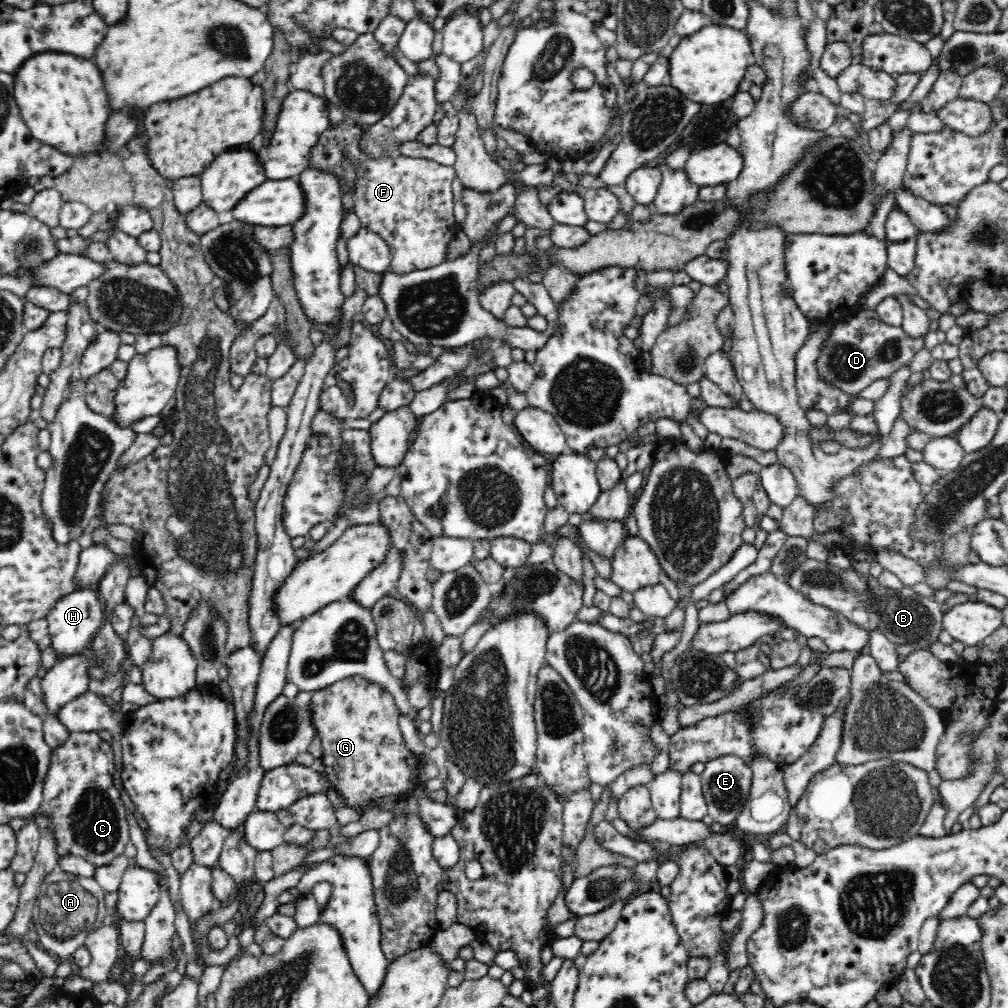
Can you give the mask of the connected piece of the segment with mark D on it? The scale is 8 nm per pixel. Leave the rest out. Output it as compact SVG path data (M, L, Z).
M862 310L836 322L817 358L820 376L832 386L856 396L870 383L889 378L904 364L914 360L916 352L924 346L924 337L912 338L902 327L886 324L877 311Z

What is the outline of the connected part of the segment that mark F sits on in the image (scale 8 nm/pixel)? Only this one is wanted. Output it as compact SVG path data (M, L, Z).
M404 155L378 160L364 158L359 164L353 209L362 227L388 243L390 271L406 274L432 268L444 261L448 242L458 231L452 193L452 182L456 178L453 167L427 158Z

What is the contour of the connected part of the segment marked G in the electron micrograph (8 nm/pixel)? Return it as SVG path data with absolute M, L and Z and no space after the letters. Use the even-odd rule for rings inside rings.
M361 675L344 678L324 690L312 693L311 719L317 737L322 745L321 760L325 766L322 774L329 780L347 802L350 808L356 808L360 814L366 812L368 803L380 796L409 796L416 788L420 768L417 766L417 755L412 753L404 743L404 736L398 727L398 706L391 692L378 683Z

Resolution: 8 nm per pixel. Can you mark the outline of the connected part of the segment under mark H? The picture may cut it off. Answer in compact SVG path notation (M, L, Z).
M96 587L77 588L74 592L62 596L60 600L56 600L46 618L49 626L51 645L54 647L55 652L73 655L85 652L89 646L90 638L100 628L103 616L103 601Z

